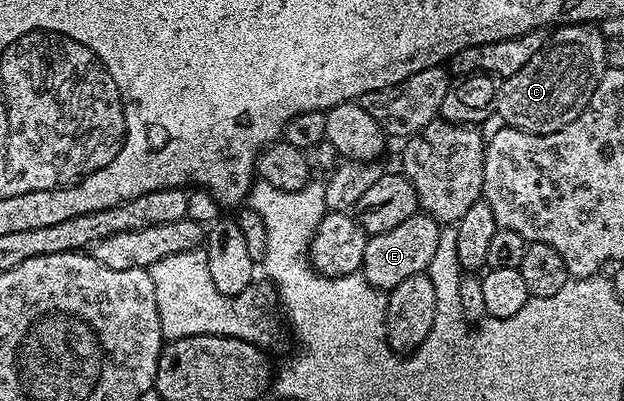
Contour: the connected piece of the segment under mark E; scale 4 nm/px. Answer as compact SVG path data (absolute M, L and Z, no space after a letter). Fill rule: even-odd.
M417 212L409 216L409 220L397 224L397 228L389 228L389 232L370 235L365 244L365 260L361 271L363 279L373 288L389 292L397 288L401 280L424 273L431 266L440 227L440 223L428 214Z

